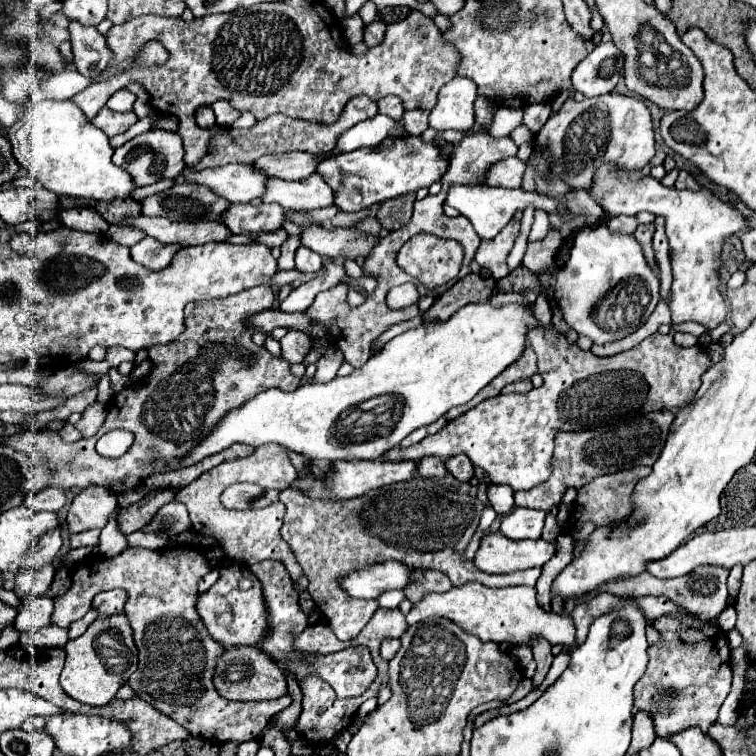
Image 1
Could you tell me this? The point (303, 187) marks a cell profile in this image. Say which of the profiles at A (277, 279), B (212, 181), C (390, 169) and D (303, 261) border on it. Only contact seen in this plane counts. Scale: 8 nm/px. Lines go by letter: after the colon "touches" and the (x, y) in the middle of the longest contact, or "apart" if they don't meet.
A: apart
B: touches (266, 188)
C: touches (330, 187)
D: apart

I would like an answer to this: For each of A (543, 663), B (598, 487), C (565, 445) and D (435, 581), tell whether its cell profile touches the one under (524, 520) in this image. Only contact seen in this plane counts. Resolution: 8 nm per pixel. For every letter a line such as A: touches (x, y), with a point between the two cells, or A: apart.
A: apart
B: apart
C: touches (532, 508)
D: apart

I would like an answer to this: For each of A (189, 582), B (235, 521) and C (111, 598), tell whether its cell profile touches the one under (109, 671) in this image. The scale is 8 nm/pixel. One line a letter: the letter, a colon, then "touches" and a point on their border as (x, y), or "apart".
A: touches (135, 644)
B: apart
C: touches (110, 614)

